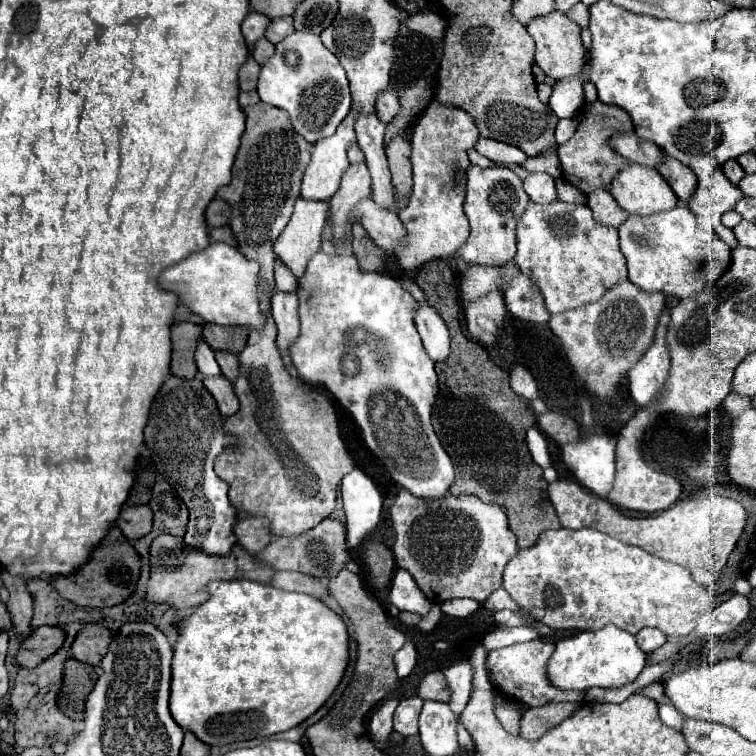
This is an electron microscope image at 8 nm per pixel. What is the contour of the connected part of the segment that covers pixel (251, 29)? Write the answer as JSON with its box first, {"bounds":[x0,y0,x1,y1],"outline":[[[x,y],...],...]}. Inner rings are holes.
{"bounds":[242,12,268,44],"outline":[[[250,12],[246,16],[246,20],[242,22],[242,34],[246,38],[248,44],[254,44],[256,40],[260,40],[264,36],[264,30],[268,26],[268,18],[262,16],[262,14],[256,14],[256,12]]]}

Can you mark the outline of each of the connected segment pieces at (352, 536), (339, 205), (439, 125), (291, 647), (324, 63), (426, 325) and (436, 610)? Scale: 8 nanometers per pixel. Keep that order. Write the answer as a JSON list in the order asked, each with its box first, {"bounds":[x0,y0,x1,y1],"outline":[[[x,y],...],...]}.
[{"bounds":[342,468,382,548],"outline":[[[354,468],[350,474],[342,478],[342,502],[344,502],[344,512],[346,512],[346,530],[350,532],[346,536],[346,544],[350,548],[358,548],[362,540],[368,536],[368,532],[372,532],[380,522],[382,496],[376,484],[360,468]]]},{"bounds":[330,164,370,242],"outline":[[[352,164],[340,182],[338,192],[330,200],[330,218],[334,224],[334,242],[344,236],[346,222],[350,222],[350,212],[360,198],[370,196],[370,174],[366,164]]]},{"bounds":[396,102,478,270],"outline":[[[432,102],[424,116],[418,120],[412,132],[412,170],[414,188],[406,208],[400,210],[400,220],[406,228],[406,236],[396,246],[396,258],[404,270],[414,270],[434,258],[456,254],[466,242],[470,228],[468,218],[462,210],[464,180],[468,168],[466,150],[478,140],[476,120],[460,108],[448,108]]]},{"bounds":[170,580,348,746],"outline":[[[226,580],[226,582],[210,582],[206,586],[208,600],[196,606],[196,610],[190,616],[184,616],[176,624],[176,646],[174,646],[174,656],[172,656],[172,686],[170,686],[170,714],[176,720],[180,728],[190,730],[198,740],[202,740],[208,746],[224,746],[232,744],[238,740],[250,740],[250,738],[264,738],[272,736],[284,730],[290,730],[304,722],[308,716],[312,716],[334,692],[338,686],[346,662],[348,662],[348,630],[342,618],[332,612],[328,606],[324,606],[318,598],[308,596],[308,594],[298,594],[298,592],[288,592],[288,590],[276,590],[270,584],[262,582],[250,582],[250,580]]]},{"bounds":[256,32,350,144],"outline":[[[294,32],[276,44],[274,56],[260,68],[256,92],[262,102],[286,110],[290,114],[294,132],[304,136],[304,140],[308,140],[310,144],[316,144],[320,138],[326,138],[330,130],[336,130],[340,126],[340,120],[344,120],[350,112],[350,88],[344,68],[340,66],[338,58],[322,44],[320,36],[310,32]]]},{"bounds":[414,302,450,362],"outline":[[[416,302],[416,314],[414,314],[416,330],[424,342],[424,348],[428,356],[438,362],[446,360],[450,354],[450,336],[444,320],[436,310],[432,310],[424,302]]]},{"bounds":[416,606,442,632],"outline":[[[434,606],[432,608],[432,612],[426,616],[426,618],[422,618],[420,620],[420,624],[416,626],[420,632],[428,632],[428,630],[432,630],[434,626],[436,626],[436,622],[440,620],[440,616],[442,616],[442,612],[440,612],[440,606]]]}]

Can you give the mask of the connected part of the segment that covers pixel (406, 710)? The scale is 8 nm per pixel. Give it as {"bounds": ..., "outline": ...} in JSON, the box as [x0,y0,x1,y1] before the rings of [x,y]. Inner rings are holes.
{"bounds":[394,696,422,736],"outline":[[[418,696],[400,700],[394,712],[394,730],[402,736],[416,736],[418,734],[418,716],[422,710],[422,700]]]}

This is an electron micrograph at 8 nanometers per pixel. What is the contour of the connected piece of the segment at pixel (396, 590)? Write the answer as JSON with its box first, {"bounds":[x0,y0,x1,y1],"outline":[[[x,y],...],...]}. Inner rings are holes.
{"bounds":[390,568,432,616],"outline":[[[402,568],[397,569],[392,578],[390,603],[400,611],[416,612],[420,616],[426,616],[432,608],[432,604],[420,592],[415,580]]]}

